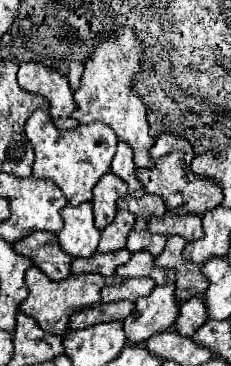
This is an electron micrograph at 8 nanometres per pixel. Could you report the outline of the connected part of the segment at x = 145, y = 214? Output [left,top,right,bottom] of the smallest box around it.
[118,194,166,220]

